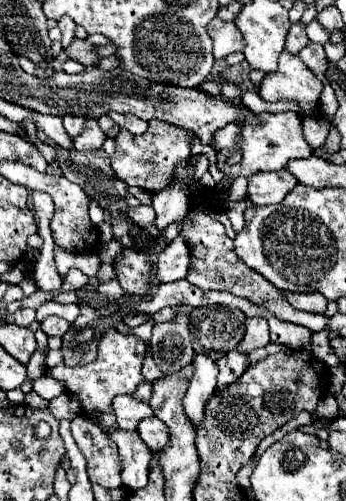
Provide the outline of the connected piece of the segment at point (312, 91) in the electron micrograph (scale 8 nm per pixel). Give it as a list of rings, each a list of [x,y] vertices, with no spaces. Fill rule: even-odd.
[[[283,52],[279,58],[279,68],[275,74],[263,78],[259,96],[265,102],[277,100],[293,100],[299,106],[299,116],[315,116],[319,114],[319,98],[323,92],[321,80],[289,52]]]

